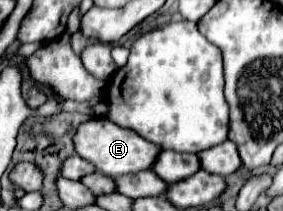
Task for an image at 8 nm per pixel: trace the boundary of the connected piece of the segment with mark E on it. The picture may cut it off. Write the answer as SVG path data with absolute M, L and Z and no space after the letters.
M90 117L88 121L80 123L72 141L74 141L74 151L82 159L92 163L96 171L108 177L118 177L132 171L150 169L160 149L160 147L154 147L154 143L146 143L146 139L142 139L138 133L130 129L122 129L116 123L110 123L106 117Z

